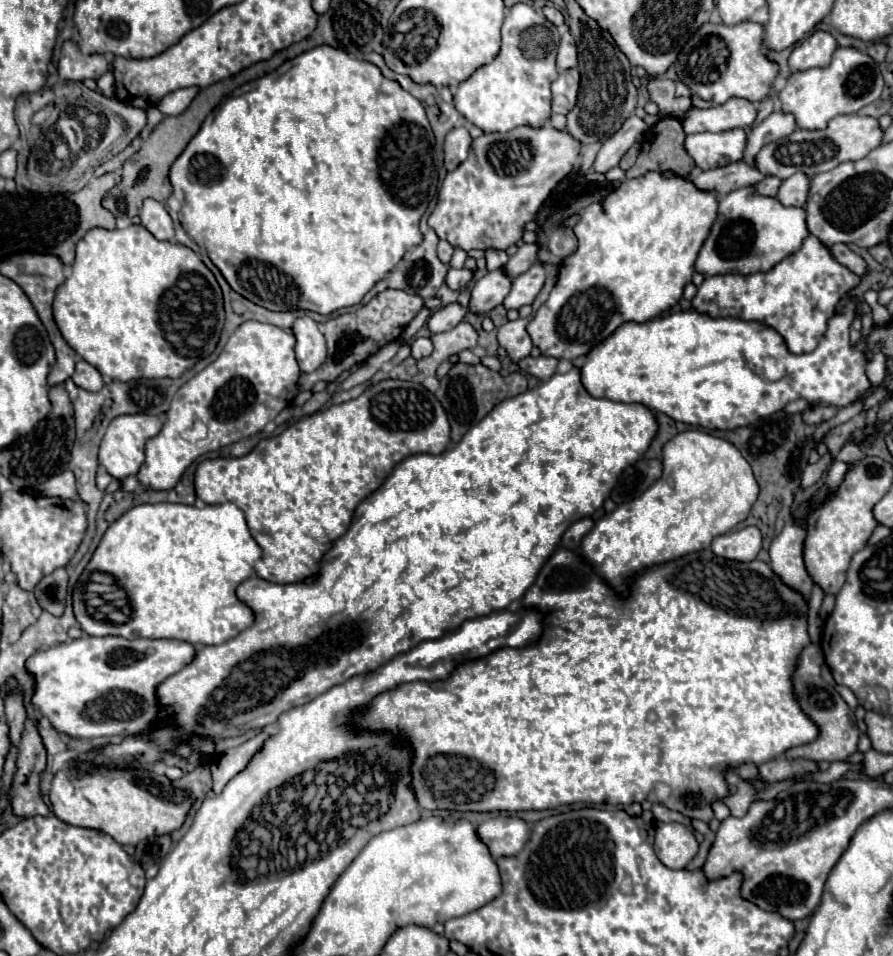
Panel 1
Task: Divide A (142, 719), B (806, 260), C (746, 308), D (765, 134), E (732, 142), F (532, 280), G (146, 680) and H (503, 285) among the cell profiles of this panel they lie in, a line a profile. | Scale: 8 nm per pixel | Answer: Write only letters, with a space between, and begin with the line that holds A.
A G
B C
D
E
F
H

